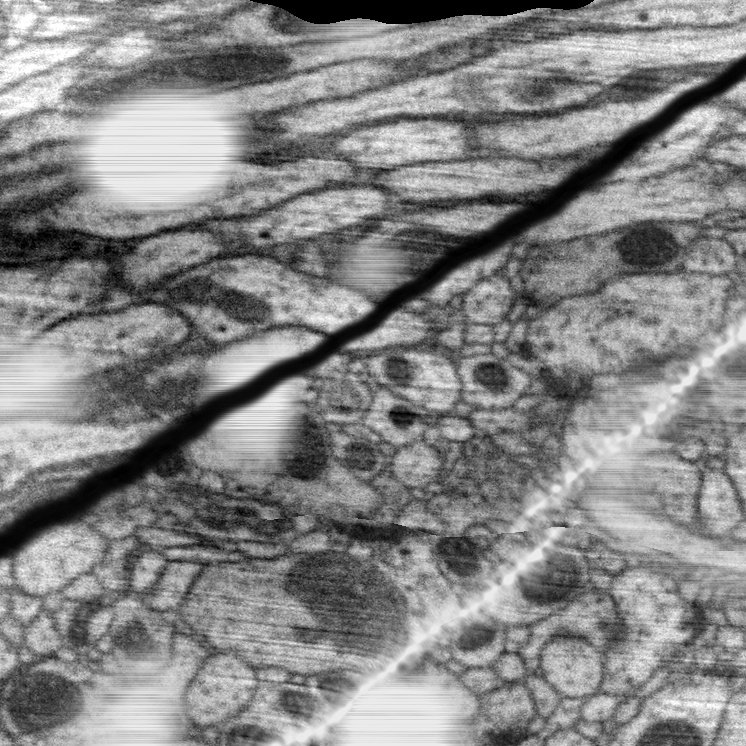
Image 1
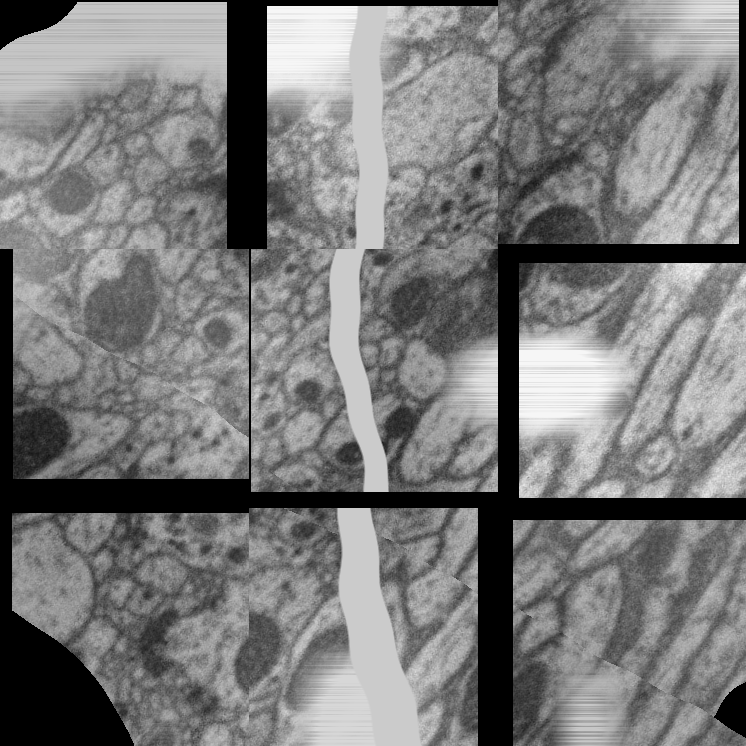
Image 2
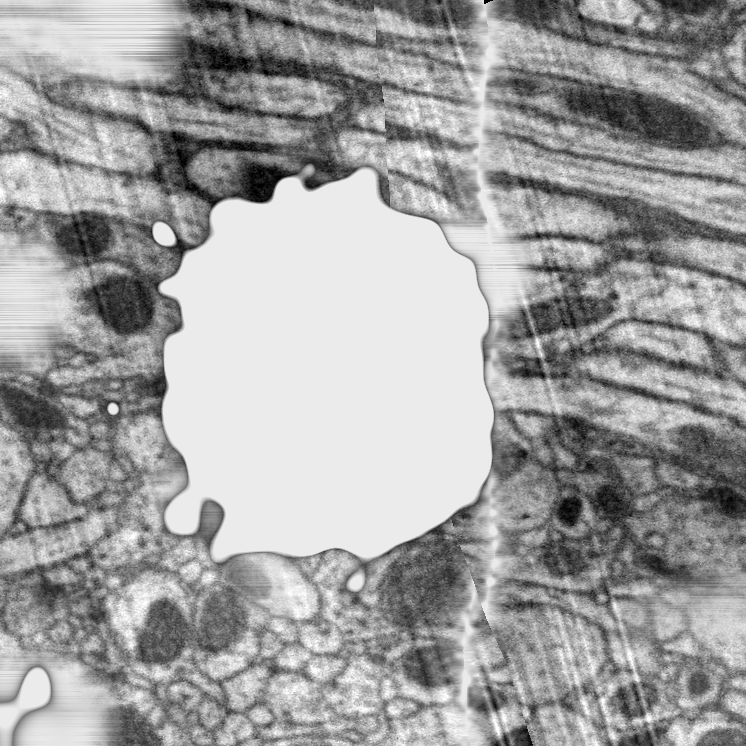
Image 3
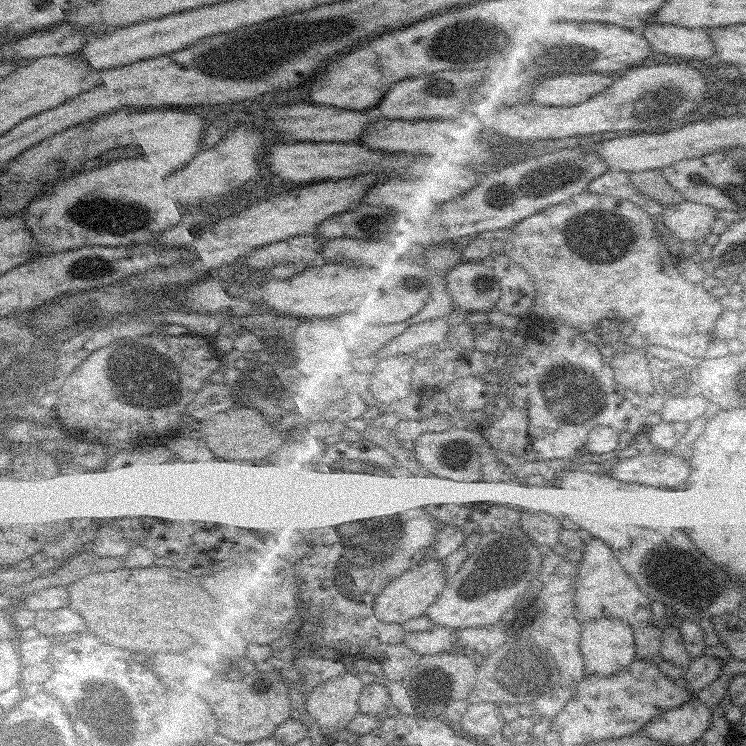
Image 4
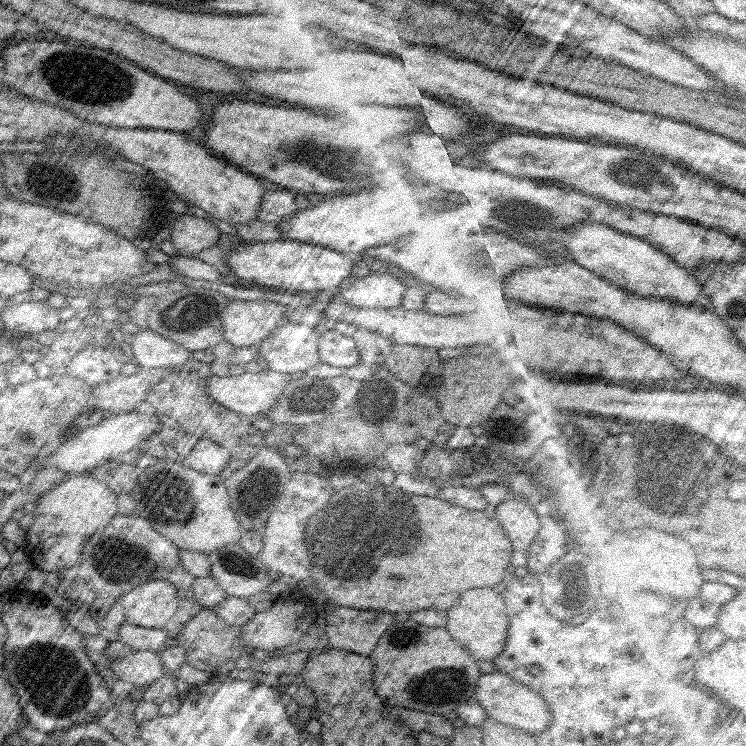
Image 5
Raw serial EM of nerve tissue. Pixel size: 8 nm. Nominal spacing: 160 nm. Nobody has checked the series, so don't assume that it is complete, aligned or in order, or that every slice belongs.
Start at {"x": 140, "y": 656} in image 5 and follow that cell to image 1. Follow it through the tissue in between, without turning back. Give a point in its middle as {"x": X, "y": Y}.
{"x": 567, "y": 745}

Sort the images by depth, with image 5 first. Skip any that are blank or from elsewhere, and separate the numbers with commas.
5, 1, 3, 2, 4

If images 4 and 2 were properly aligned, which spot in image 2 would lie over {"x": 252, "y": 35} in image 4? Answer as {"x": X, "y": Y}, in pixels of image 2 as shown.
{"x": 695, "y": 585}

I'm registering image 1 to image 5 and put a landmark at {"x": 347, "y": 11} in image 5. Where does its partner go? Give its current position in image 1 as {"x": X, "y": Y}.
{"x": 393, "y": 80}

